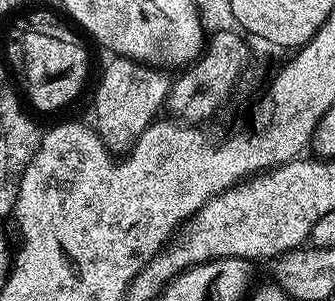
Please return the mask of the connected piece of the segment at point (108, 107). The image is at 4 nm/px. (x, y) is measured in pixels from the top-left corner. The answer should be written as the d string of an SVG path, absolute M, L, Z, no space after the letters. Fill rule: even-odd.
M122 57L112 58L112 63L103 71L103 76L99 79L99 84L95 87L95 120L93 126L103 138L103 144L112 153L126 153L137 141L144 129L151 123L156 122L157 116L164 110L167 102L167 94L171 92L172 76L167 76L166 70L155 65L148 65L134 59L124 59Z

